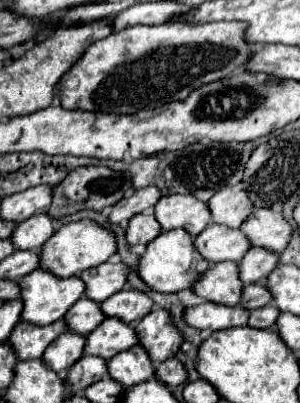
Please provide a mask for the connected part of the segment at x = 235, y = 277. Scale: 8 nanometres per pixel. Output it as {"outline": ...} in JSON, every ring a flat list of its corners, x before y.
{"outline":[[233,261,215,263,193,287,195,295,205,297,221,305,239,305,243,295,243,281,239,281,239,269]]}

